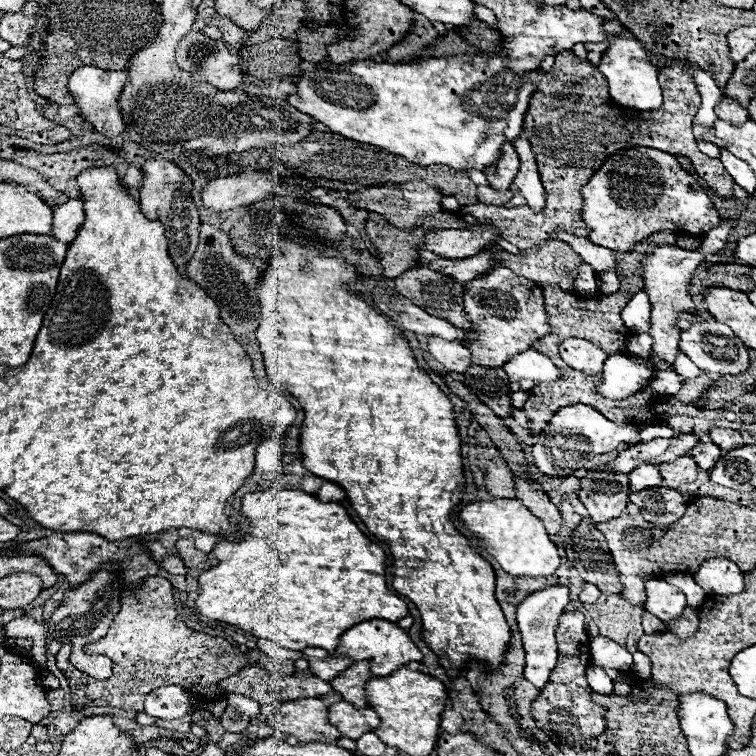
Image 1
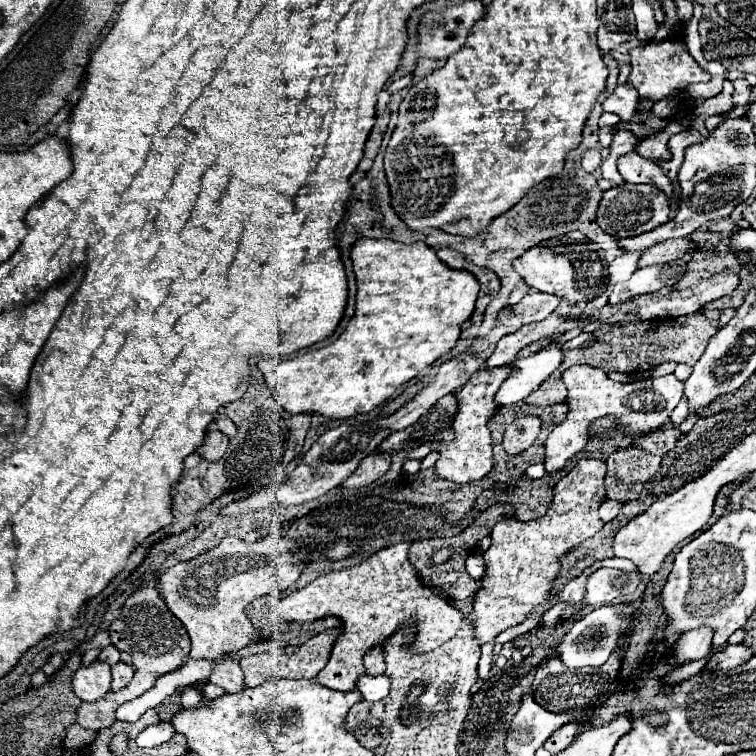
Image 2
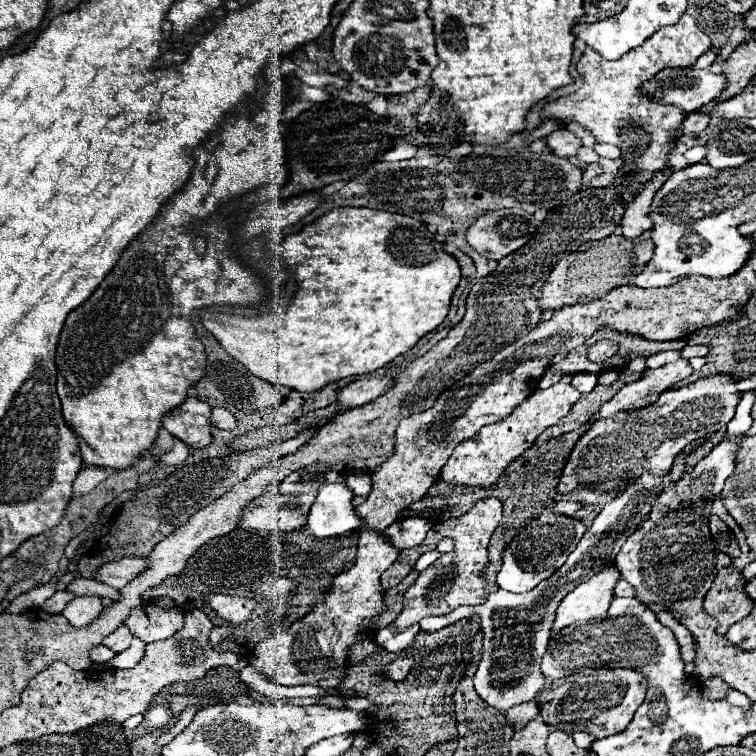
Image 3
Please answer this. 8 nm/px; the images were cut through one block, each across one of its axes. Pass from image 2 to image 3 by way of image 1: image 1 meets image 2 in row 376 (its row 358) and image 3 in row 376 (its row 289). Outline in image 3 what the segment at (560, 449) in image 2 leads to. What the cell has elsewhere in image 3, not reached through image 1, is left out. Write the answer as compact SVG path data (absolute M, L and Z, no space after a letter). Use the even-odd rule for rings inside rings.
M680 358L672 364L664 364L656 370L646 370L646 374L640 380L622 386L618 390L618 394L600 408L602 410L600 414L602 414L602 418L608 418L620 410L644 408L644 406L652 404L660 392L668 390L672 384L688 378L690 374L692 374L692 366L684 358Z

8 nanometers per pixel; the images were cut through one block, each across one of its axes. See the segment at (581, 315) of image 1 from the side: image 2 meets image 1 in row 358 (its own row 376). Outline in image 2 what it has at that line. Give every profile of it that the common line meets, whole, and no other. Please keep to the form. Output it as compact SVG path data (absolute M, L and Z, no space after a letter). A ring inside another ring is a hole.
M560 368L540 386L540 390L532 392L526 402L528 404L534 404L534 406L550 406L550 404L556 404L556 402L566 402L566 396L568 396L568 390L564 388L564 382L562 382L562 374L560 374Z

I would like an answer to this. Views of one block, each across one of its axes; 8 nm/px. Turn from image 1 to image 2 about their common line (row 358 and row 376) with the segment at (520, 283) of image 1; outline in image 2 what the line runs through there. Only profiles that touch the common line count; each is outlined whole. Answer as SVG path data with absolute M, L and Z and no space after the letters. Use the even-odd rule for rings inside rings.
M510 366L502 368L492 368L484 372L476 372L468 384L456 394L458 396L458 414L452 422L452 430L456 438L450 444L444 442L434 442L434 450L440 450L440 460L436 462L436 474L444 480L452 482L474 482L484 478L492 470L492 438L490 438L490 428L486 426L488 418L492 416L496 402L494 394L502 386L502 382L514 374L516 370Z

